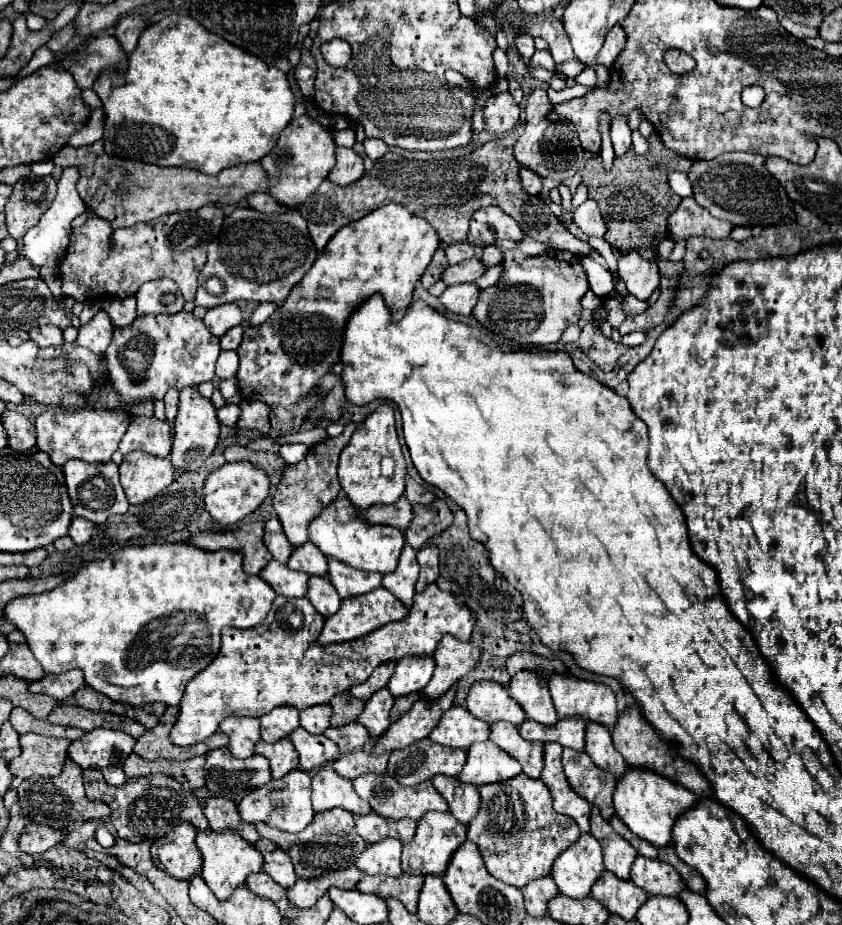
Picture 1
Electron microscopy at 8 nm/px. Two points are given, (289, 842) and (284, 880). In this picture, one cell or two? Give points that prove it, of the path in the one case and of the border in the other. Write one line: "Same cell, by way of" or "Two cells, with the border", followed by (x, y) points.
Two cells, with the border (260, 837), (270, 839), (273, 843), (276, 843), (276, 846), (280, 847), (280, 850), (289, 854), (298, 878)

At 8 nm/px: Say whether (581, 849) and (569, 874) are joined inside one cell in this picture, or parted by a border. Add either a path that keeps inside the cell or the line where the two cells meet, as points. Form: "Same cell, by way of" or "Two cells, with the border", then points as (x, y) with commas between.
Same cell, by way of (571, 861)

